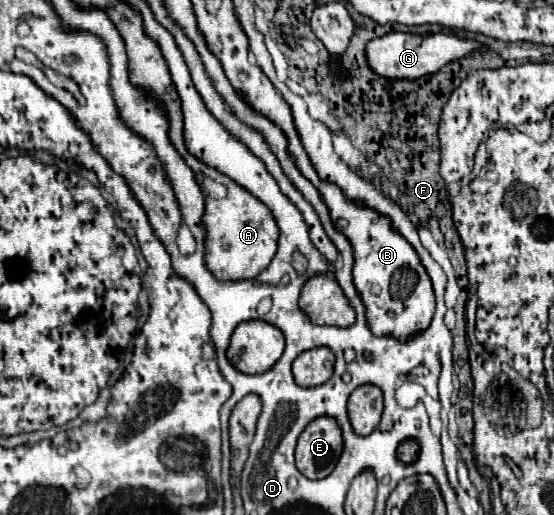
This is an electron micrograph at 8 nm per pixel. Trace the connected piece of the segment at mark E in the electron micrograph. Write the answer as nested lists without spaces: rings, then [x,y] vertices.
[[[318,417],[300,433],[296,467],[308,479],[324,479],[336,467],[342,453],[342,431],[332,417]]]

